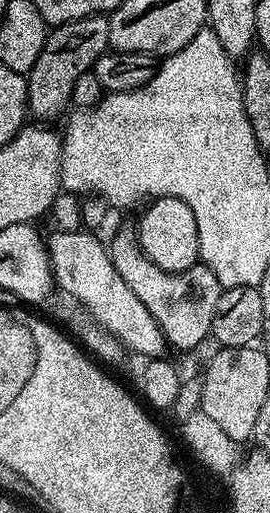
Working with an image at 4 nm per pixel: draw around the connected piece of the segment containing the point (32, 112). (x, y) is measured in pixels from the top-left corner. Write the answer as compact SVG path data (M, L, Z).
M88 16L75 22L58 24L46 35L43 50L35 58L35 66L27 73L28 115L37 122L60 121L70 111L75 82L90 71L93 63L109 48L109 17Z

